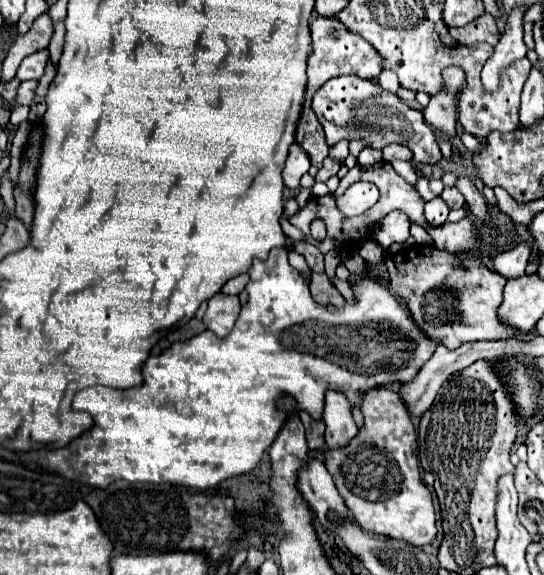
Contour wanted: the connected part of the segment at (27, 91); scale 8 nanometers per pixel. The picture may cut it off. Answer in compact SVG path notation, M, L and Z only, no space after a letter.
M23 81L17 91L17 105L31 105L35 89L37 89L37 81Z

